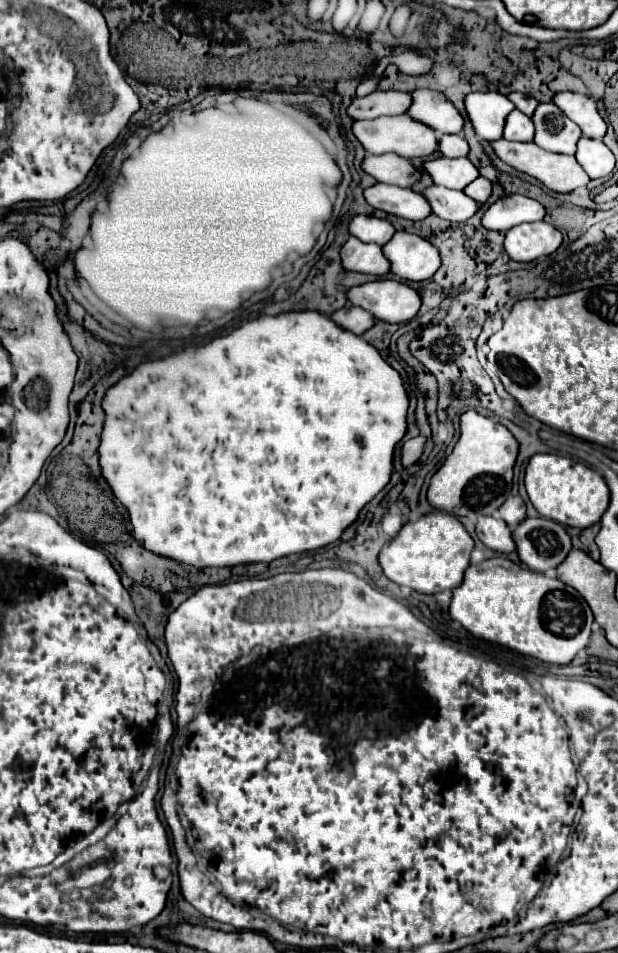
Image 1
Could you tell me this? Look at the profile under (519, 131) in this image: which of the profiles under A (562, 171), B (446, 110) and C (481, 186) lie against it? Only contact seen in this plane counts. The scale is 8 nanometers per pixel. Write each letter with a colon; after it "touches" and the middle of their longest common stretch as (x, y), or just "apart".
A: touches (517, 141)
B: apart
C: apart

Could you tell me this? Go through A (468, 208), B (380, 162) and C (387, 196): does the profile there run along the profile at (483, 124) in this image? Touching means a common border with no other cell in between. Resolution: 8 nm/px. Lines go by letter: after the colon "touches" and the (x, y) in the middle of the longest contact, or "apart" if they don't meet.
A: apart
B: apart
C: apart

